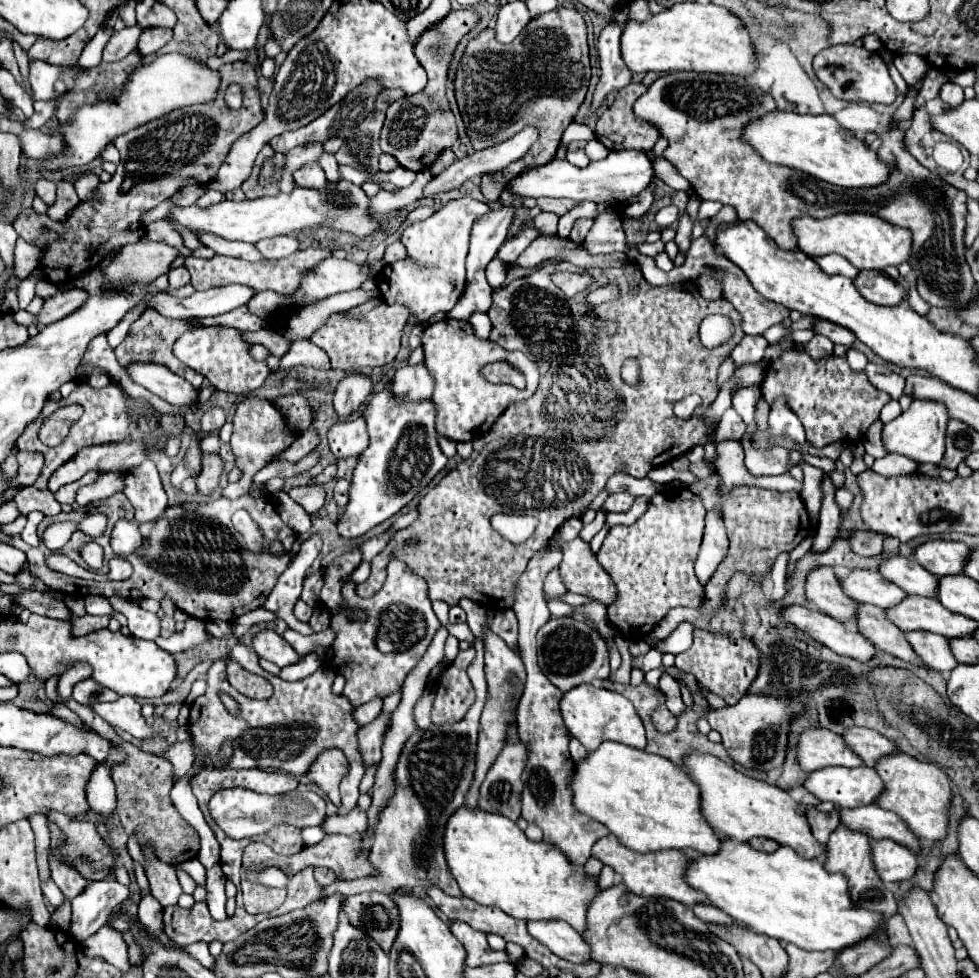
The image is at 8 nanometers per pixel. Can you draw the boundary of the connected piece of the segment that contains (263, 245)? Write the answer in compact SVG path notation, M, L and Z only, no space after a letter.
M273 237L273 239L263 239L257 243L257 249L267 257L267 259L283 259L289 257L299 249L297 237Z

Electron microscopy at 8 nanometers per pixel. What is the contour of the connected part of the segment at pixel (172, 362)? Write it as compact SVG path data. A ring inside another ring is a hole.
M147 309L129 329L129 335L125 337L125 341L117 347L117 359L121 365L127 365L131 361L153 361L153 363L161 363L171 367L173 373L185 377L191 385L199 387L203 383L203 375L197 375L193 369L189 369L187 365L181 365L181 361L177 361L177 357L173 355L173 345L175 341L185 333L185 331L193 331L199 329L199 325L193 325L187 319L167 319L161 317L161 313L157 313L155 309Z

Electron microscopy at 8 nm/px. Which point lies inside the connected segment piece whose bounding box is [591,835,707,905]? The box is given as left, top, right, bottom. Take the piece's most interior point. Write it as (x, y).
(659, 874)

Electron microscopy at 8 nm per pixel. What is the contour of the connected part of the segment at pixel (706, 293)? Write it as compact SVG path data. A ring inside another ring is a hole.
M701 277L697 283L699 283L701 297L705 297L707 301L713 301L713 299L721 297L721 285L719 285L719 281L713 281L709 277Z

